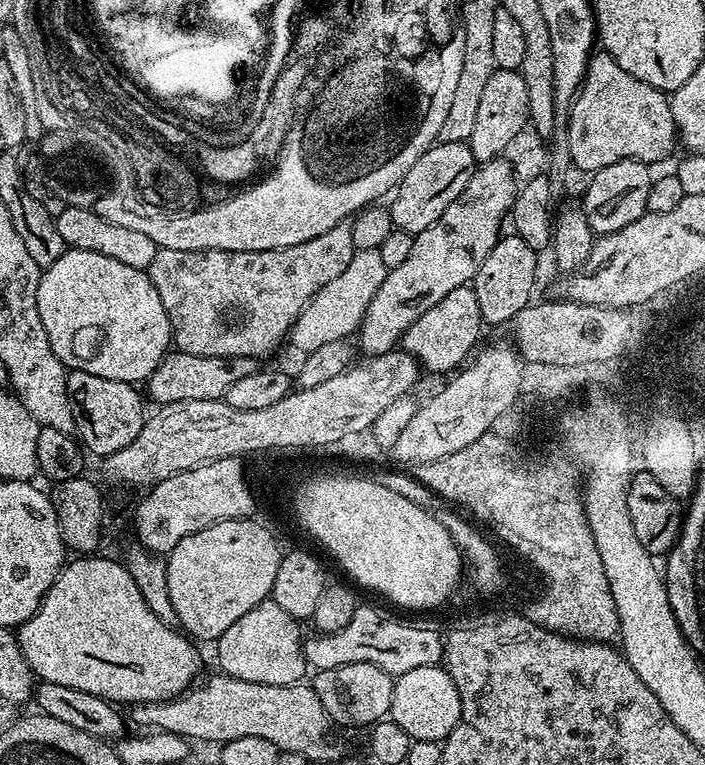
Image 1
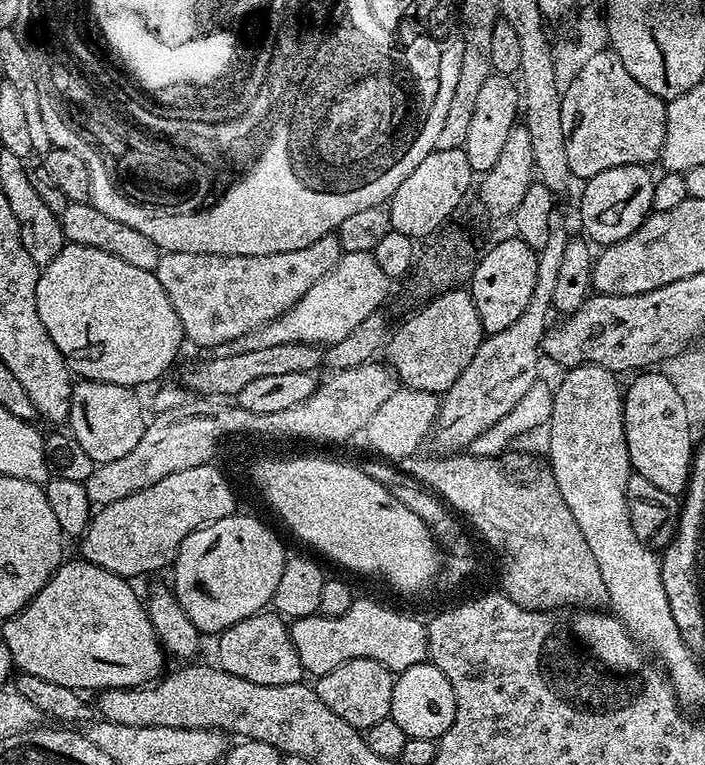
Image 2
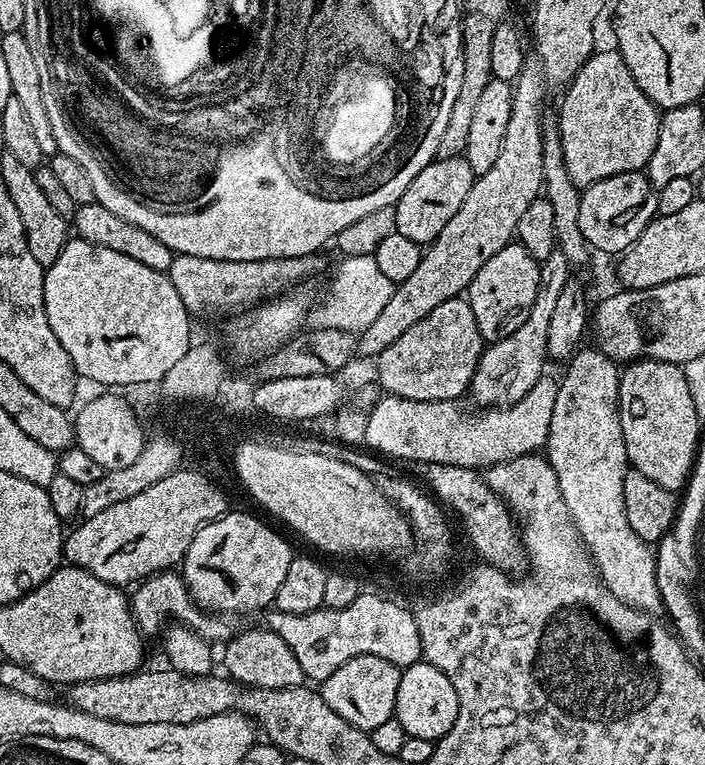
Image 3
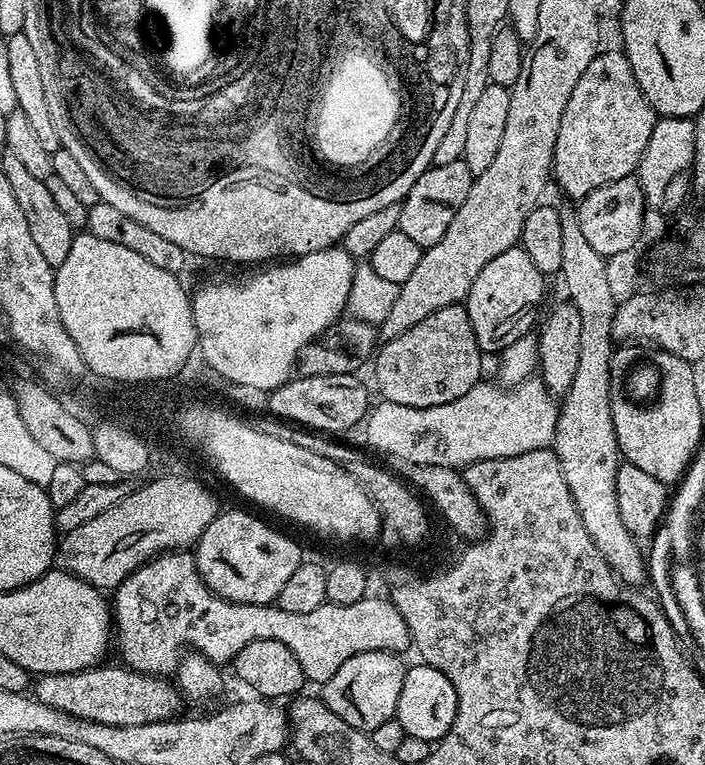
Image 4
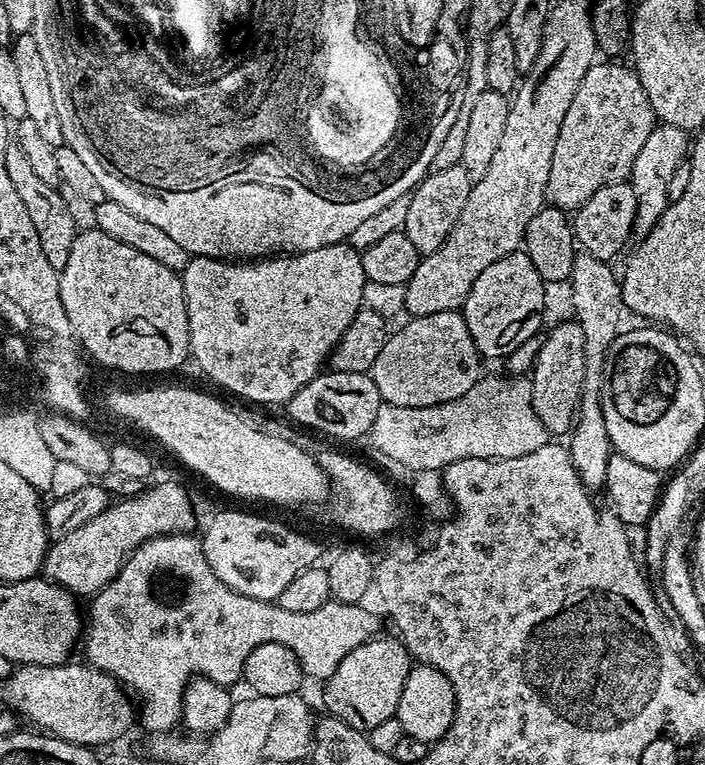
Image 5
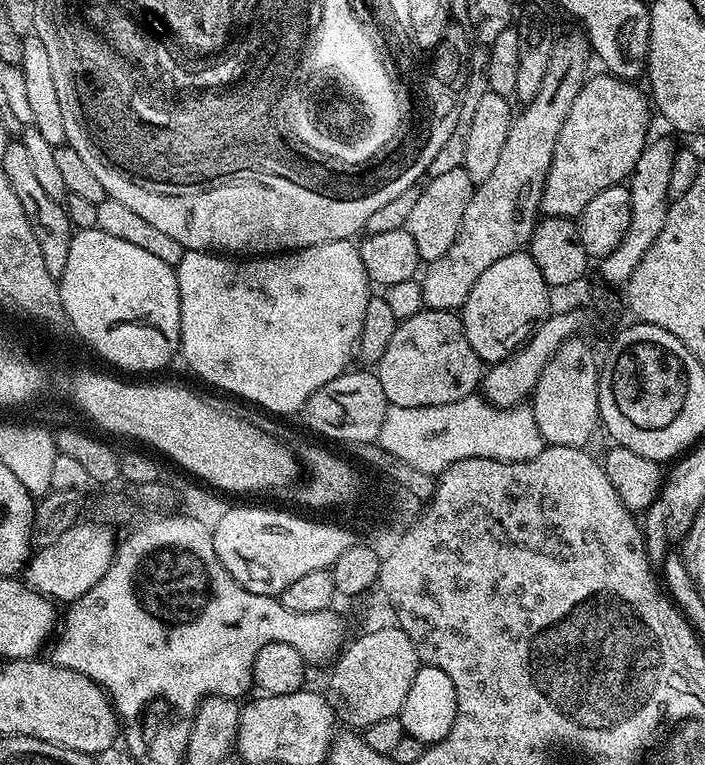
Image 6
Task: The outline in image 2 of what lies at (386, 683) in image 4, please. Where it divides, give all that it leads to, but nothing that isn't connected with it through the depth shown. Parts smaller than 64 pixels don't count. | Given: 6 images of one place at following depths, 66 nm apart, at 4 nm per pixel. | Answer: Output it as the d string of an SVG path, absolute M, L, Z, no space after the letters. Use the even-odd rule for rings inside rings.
M358 658L347 660L338 670L330 670L330 674L319 677L314 687L318 698L338 714L350 726L361 730L373 728L378 722L389 719L392 711L392 681L393 673L386 666L373 660Z

